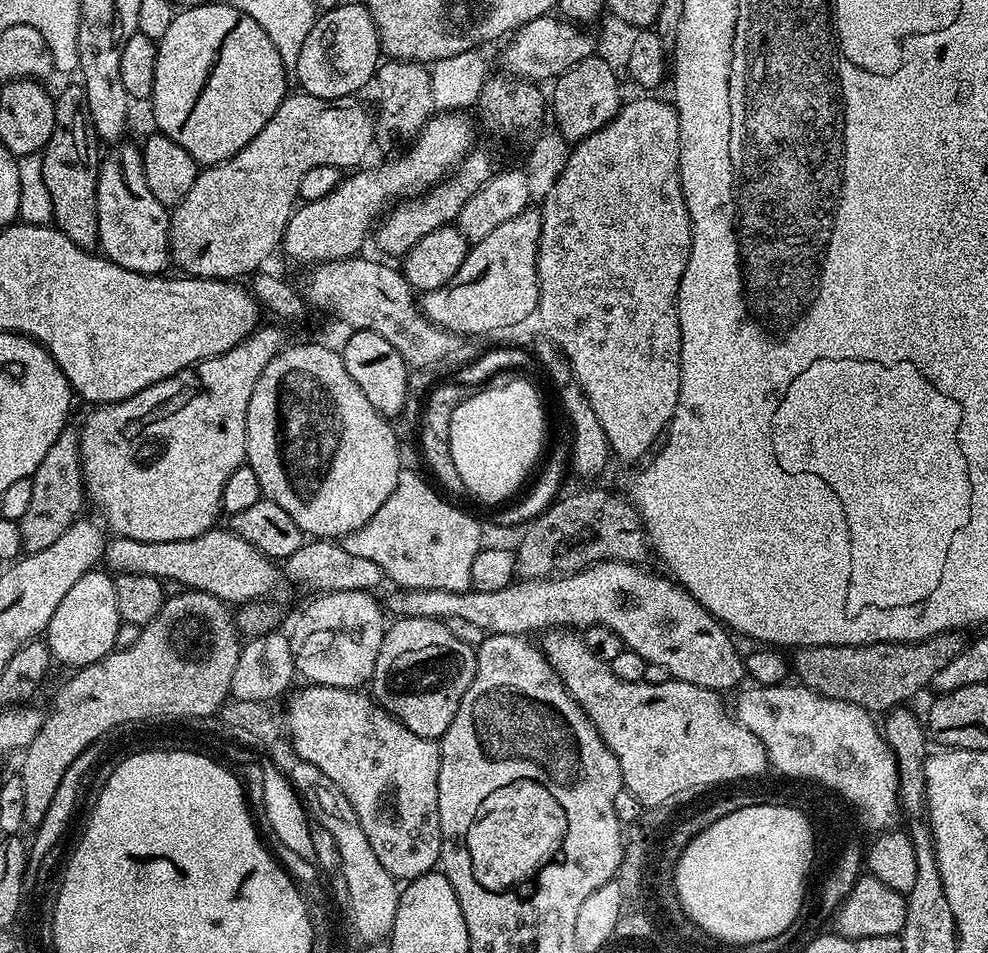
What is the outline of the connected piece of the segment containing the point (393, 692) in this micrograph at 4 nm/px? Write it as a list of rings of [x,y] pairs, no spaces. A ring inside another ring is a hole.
[[[406,616],[395,622],[397,624],[387,625],[384,641],[378,650],[370,681],[370,695],[385,712],[389,712],[399,724],[406,726],[406,730],[427,740],[439,741],[450,722],[454,722],[454,714],[458,714],[462,694],[466,694],[476,673],[473,645],[458,642],[458,638],[454,638],[454,634],[450,634],[450,630],[446,630],[444,623],[439,620]]]

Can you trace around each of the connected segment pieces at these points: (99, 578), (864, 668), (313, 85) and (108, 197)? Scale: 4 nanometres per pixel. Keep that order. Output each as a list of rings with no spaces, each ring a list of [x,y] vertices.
[[[93,570],[82,574],[50,618],[46,643],[53,661],[69,664],[69,669],[84,668],[98,662],[116,648],[118,630],[122,623],[118,614],[118,598],[114,598],[115,579],[107,571]]]
[[[959,631],[945,632],[942,636],[931,636],[925,640],[918,640],[914,644],[851,644],[850,646],[810,646],[797,648],[790,668],[795,679],[804,687],[814,690],[820,696],[844,700],[848,704],[857,704],[873,714],[884,714],[889,710],[908,702],[911,696],[916,696],[925,687],[931,685],[934,674],[946,666],[946,662],[953,660],[966,646]]]
[[[344,2],[337,3],[336,7],[321,11],[317,15],[314,26],[310,26],[310,34],[306,34],[306,42],[302,42],[302,51],[298,53],[298,66],[294,69],[294,80],[300,83],[299,91],[306,96],[316,98],[326,98],[327,100],[341,100],[347,97],[346,90],[352,90],[356,86],[356,80],[360,79],[362,74],[366,73],[370,66],[368,63],[372,62],[379,55],[380,52],[380,36],[376,32],[376,23],[368,9],[364,7],[363,3],[356,2],[356,4],[344,4]]]
[[[120,142],[98,168],[96,177],[96,209],[98,210],[98,245],[99,251],[107,259],[126,270],[140,272],[143,276],[159,276],[167,273],[170,267],[170,249],[168,240],[169,209],[165,208],[154,194],[150,194],[150,186],[146,186],[146,170],[142,170],[142,151],[132,144]]]

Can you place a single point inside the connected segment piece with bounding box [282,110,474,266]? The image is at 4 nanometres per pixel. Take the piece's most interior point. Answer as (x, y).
(332, 228)

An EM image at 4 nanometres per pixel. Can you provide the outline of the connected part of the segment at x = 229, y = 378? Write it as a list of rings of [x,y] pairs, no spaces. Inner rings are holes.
[[[257,327],[251,336],[245,336],[238,346],[226,350],[226,354],[211,356],[208,360],[199,360],[197,364],[191,364],[178,374],[166,378],[162,382],[154,382],[146,386],[138,394],[134,394],[125,400],[119,400],[116,404],[102,404],[91,409],[92,413],[84,420],[84,429],[79,429],[80,438],[80,464],[84,468],[84,490],[90,504],[101,508],[108,515],[107,527],[117,536],[134,538],[138,542],[178,542],[182,538],[198,538],[198,534],[208,532],[222,516],[220,503],[222,502],[222,490],[226,487],[226,478],[234,474],[245,463],[248,454],[246,442],[246,414],[250,406],[250,394],[254,394],[254,386],[258,378],[262,378],[262,370],[285,347],[286,340],[276,328]]]

